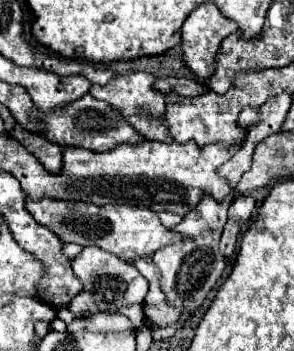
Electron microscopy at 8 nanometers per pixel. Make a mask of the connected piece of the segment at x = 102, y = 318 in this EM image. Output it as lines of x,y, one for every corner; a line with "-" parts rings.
99,313
87,319
75,319
69,325
69,333
71,331
133,331
133,325
127,317
123,315
107,315
107,313

